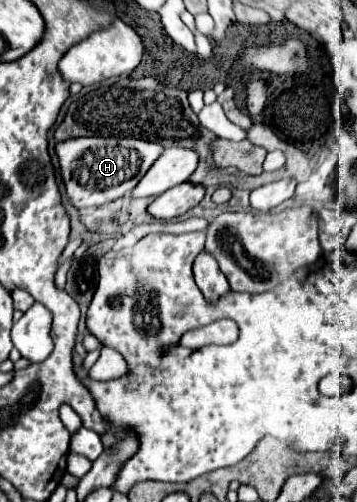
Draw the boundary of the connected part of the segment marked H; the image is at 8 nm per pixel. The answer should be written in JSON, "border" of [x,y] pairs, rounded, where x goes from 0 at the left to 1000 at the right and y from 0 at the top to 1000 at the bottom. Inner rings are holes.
{"border":[[[199,275],[154,291],[188,390],[210,414],[289,410],[367,382],[451,311],[457,291],[384,275]]]}

